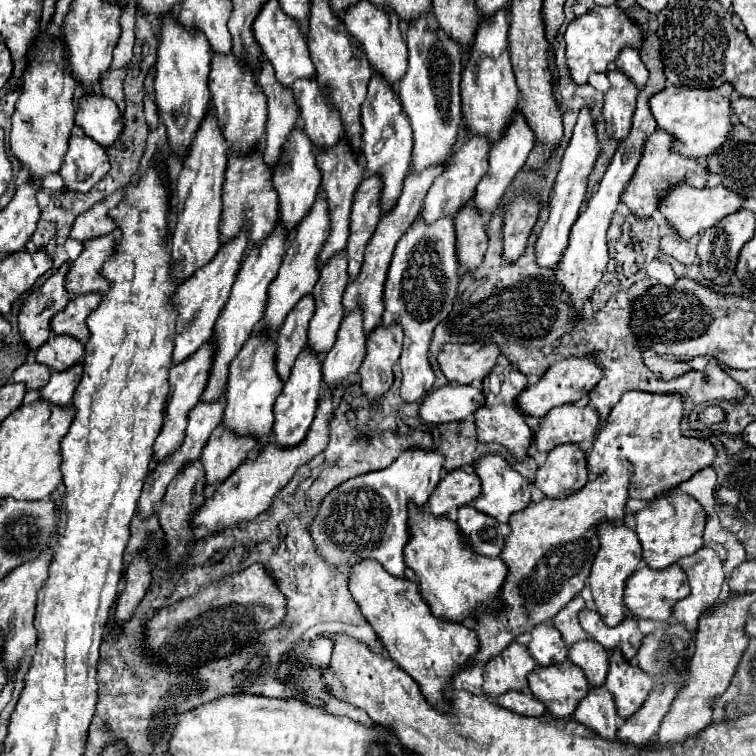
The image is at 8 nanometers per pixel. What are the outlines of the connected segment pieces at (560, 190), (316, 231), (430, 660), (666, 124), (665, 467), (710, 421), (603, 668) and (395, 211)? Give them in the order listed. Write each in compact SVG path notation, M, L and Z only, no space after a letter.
M582 108L578 122L574 126L574 136L564 150L560 170L556 176L556 186L554 186L554 198L548 202L548 220L538 236L536 242L536 264L542 268L558 268L560 256L564 254L564 248L568 248L568 232L572 230L572 224L576 222L576 216L580 212L580 206L586 198L586 184L588 184L588 174L592 172L596 160L600 156L600 142L596 138L596 128L592 120L592 110Z
M320 190L316 204L312 204L312 212L308 212L308 216L304 216L304 220L300 222L300 228L296 228L296 232L294 232L294 238L284 254L276 280L270 284L266 314L260 320L260 326L264 330L278 330L280 324L284 322L286 314L298 304L298 300L306 294L312 294L312 288L314 288L316 280L320 278L318 254L320 254L324 242L328 240L328 236L330 236L330 212L328 212L328 202L326 202L326 192Z
M364 560L364 564L350 568L348 590L390 658L412 676L430 706L444 710L444 706L448 706L444 690L450 688L450 678L478 652L476 632L462 624L452 624L450 620L436 620L414 582L384 572L384 566L372 560Z
M722 84L718 88L688 88L688 86L670 86L650 98L652 116L658 122L658 128L674 136L672 150L688 158L706 158L716 152L726 140L730 130L730 94L732 84Z
M626 392L620 402L612 408L606 424L600 428L590 454L586 456L588 470L602 474L606 462L624 454L630 462L630 498L654 500L662 492L676 488L698 470L710 466L716 458L716 450L706 440L684 438L680 434L682 398L678 394L648 394L648 392Z
M706 406L700 414L698 414L698 420L706 426L714 426L718 422L722 422L722 408L720 406Z
M580 640L568 648L568 658L580 666L592 686L602 686L608 672L608 650L596 640Z
M426 168L424 172L408 172L408 180L404 180L404 192L400 194L400 200L396 200L396 208L392 208L392 212L388 212L388 216L382 216L378 222L378 228L374 232L374 236L370 238L366 252L364 252L364 262L360 268L360 274L356 280L352 280L346 286L344 292L344 308L346 312L352 312L352 308L358 308L358 302L364 310L364 330L366 334L370 334L372 328L376 328L382 322L382 312L384 312L384 302L382 302L382 294L384 294L384 280L388 274L388 266L394 254L394 248L398 244L398 240L402 238L402 234L412 226L412 222L418 218L422 206L424 206L424 196L430 190L434 178L442 172L442 168Z

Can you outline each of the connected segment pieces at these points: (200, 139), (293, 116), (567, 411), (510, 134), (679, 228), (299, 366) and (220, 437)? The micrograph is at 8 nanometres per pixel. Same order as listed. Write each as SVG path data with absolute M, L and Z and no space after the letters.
M212 106L208 108L204 120L198 126L198 132L192 140L190 152L184 158L184 168L176 180L176 230L172 236L172 258L174 258L174 276L178 280L190 278L196 270L206 266L220 248L220 212L222 212L222 184L224 184L224 172L226 172L226 158L228 158L228 144L224 144L224 134L220 132L220 124L216 124L216 114L212 112Z
M264 58L258 72L258 82L268 98L264 160L266 164L276 166L282 154L282 148L286 144L286 138L298 120L298 108L296 108L296 100L292 100L292 90L280 88L280 84L276 84L272 64L268 64L268 60Z
M556 406L540 420L540 426L534 432L534 444L540 452L550 452L560 444L580 444L594 438L598 420L598 412L590 406Z
M518 108L516 116L512 118L512 128L508 128L508 132L504 132L504 140L500 140L500 144L496 144L496 148L490 148L490 168L484 174L484 178L480 180L480 184L476 188L476 196L474 196L474 204L478 206L480 212L492 214L498 208L498 204L504 200L506 188L514 180L516 172L526 164L526 158L528 158L534 142L536 142L536 138L532 136L532 130L528 128L528 124L524 124L524 116L520 116L520 108Z
M680 184L680 186L672 188L668 192L668 196L664 196L664 200L660 200L660 212L666 218L666 222L674 228L674 232L680 236L680 240L688 240L688 238L704 232L706 228L714 226L724 216L740 210L740 206L742 206L742 196L738 196L736 192L732 192L724 186L696 190L688 184Z
M304 348L302 354L296 358L292 374L290 374L288 382L284 384L284 390L280 392L280 396L276 398L276 404L274 404L276 444L294 446L294 444L300 444L306 438L306 432L308 432L308 428L314 420L314 412L316 412L316 406L318 406L320 388L324 386L320 368L322 368L322 362L320 362L318 354L310 348Z
M218 424L202 452L202 464L206 468L206 484L218 484L226 480L256 448L256 440L236 440L232 432Z

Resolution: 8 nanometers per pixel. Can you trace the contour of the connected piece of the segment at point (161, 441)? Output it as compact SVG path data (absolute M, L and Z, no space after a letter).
M212 338L208 340L208 344L200 346L200 352L196 352L196 356L190 356L188 360L184 360L184 364L174 364L170 368L170 392L166 400L164 426L154 442L156 462L164 460L166 456L170 456L174 450L180 448L180 440L184 438L184 430L186 430L188 412L200 400L200 392L204 392L204 380L208 380L208 368L212 368Z

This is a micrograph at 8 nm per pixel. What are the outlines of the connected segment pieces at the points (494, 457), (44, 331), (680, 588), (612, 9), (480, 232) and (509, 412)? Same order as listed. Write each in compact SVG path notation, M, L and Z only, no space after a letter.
M486 454L480 460L476 460L474 472L482 480L482 492L474 500L474 508L478 508L480 512L494 516L498 522L506 524L514 512L520 512L530 504L530 482L522 474L518 474L514 466L500 454Z
M70 262L62 264L36 292L30 292L18 314L18 328L24 344L30 350L40 348L50 336L50 320L54 314L66 308L68 292L64 288L64 276Z
M672 564L664 570L652 570L648 566L638 568L628 580L624 588L624 604L638 618L650 620L668 620L672 616L672 604L688 596L688 580L684 570L678 564Z
M594 6L584 16L574 18L564 32L566 60L568 60L572 80L576 84L586 84L586 80L592 72L606 72L608 66L616 60L618 52L624 46L640 48L642 38L644 38L642 30L618 6L606 6L606 8L604 6Z
M468 204L468 208L460 208L460 212L456 212L454 224L456 224L456 236L458 236L456 240L458 262L464 264L468 270L472 270L480 266L488 244L482 214L476 212L474 204Z
M494 366L492 372L484 378L482 382L482 392L484 392L484 404L474 412L474 424L478 430L478 440L480 442L494 442L502 444L514 454L518 460L522 460L532 444L532 430L526 426L524 416L516 408L516 398L518 394L526 388L526 376L516 368L516 366Z

